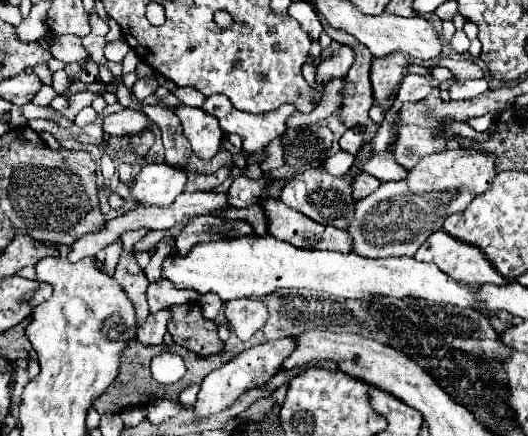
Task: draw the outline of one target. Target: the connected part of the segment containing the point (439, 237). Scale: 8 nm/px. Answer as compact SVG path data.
M436 231L434 235L430 235L424 245L416 251L414 259L418 261L426 261L426 263L434 263L438 265L442 271L446 271L452 279L458 279L462 283L470 283L470 287L478 287L478 283L506 283L506 279L490 265L490 261L486 259L486 255L474 247L474 245L468 245L444 231Z

